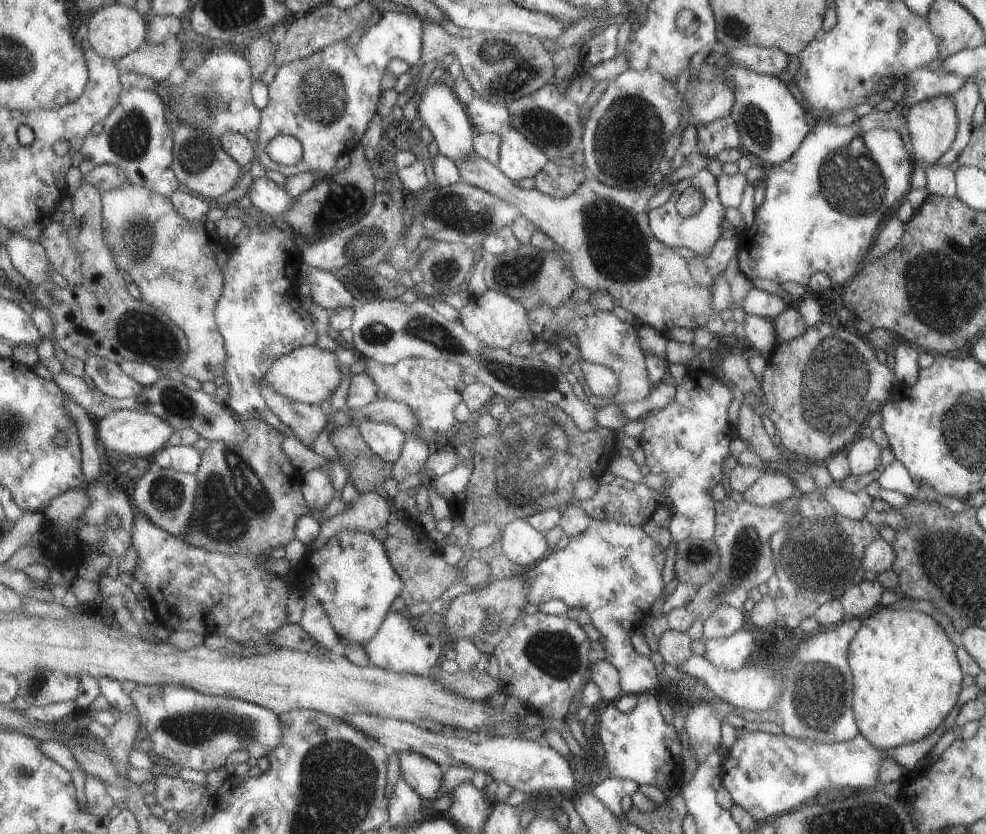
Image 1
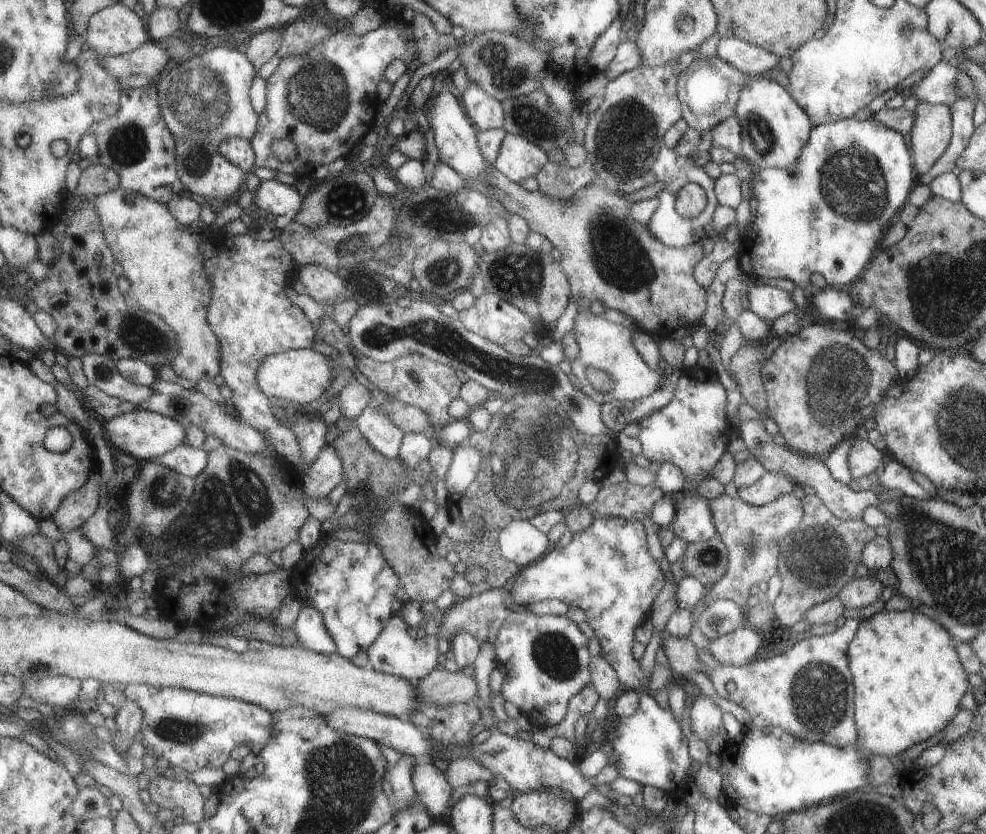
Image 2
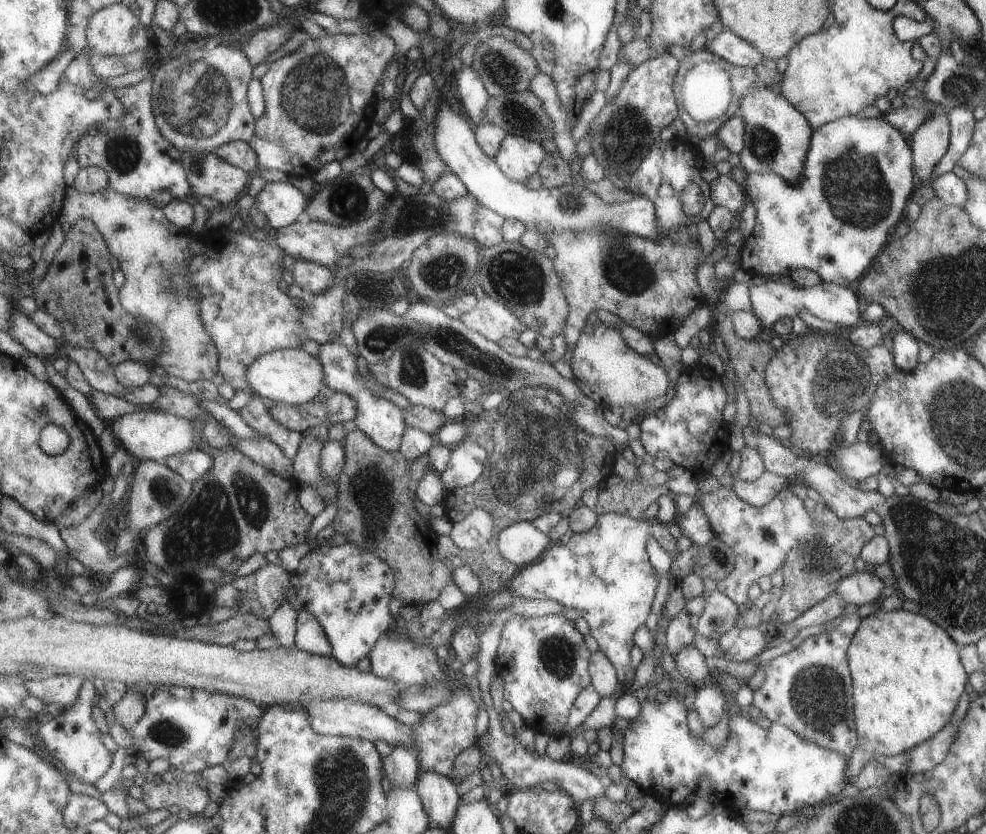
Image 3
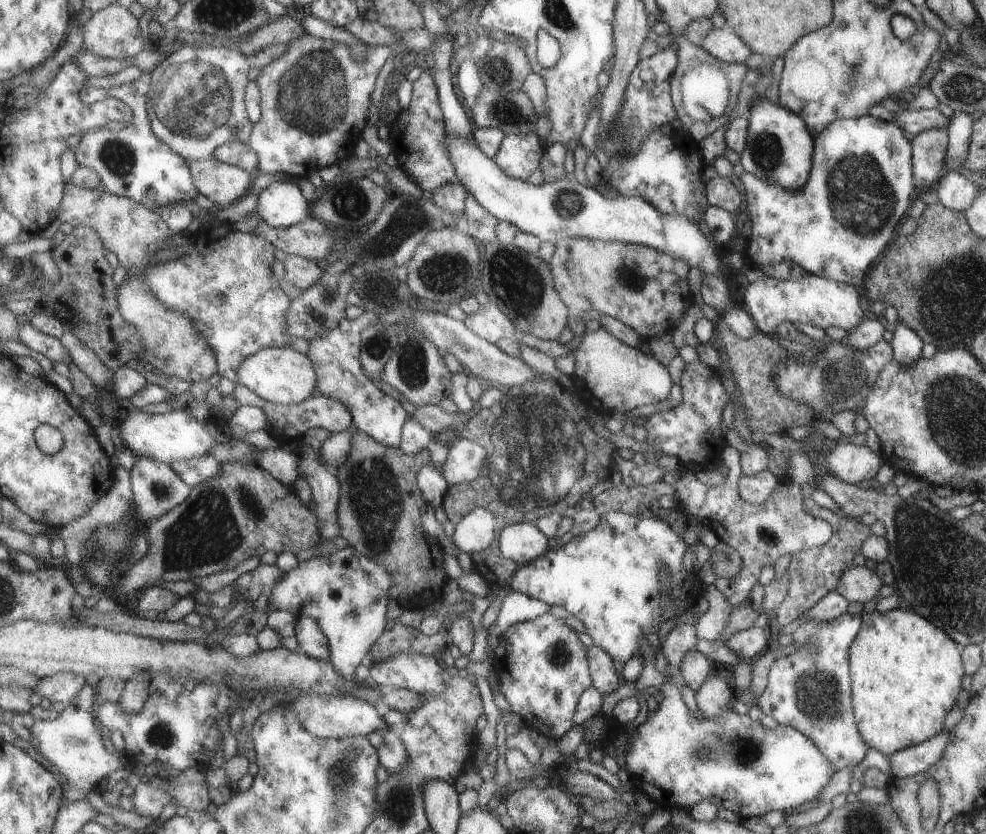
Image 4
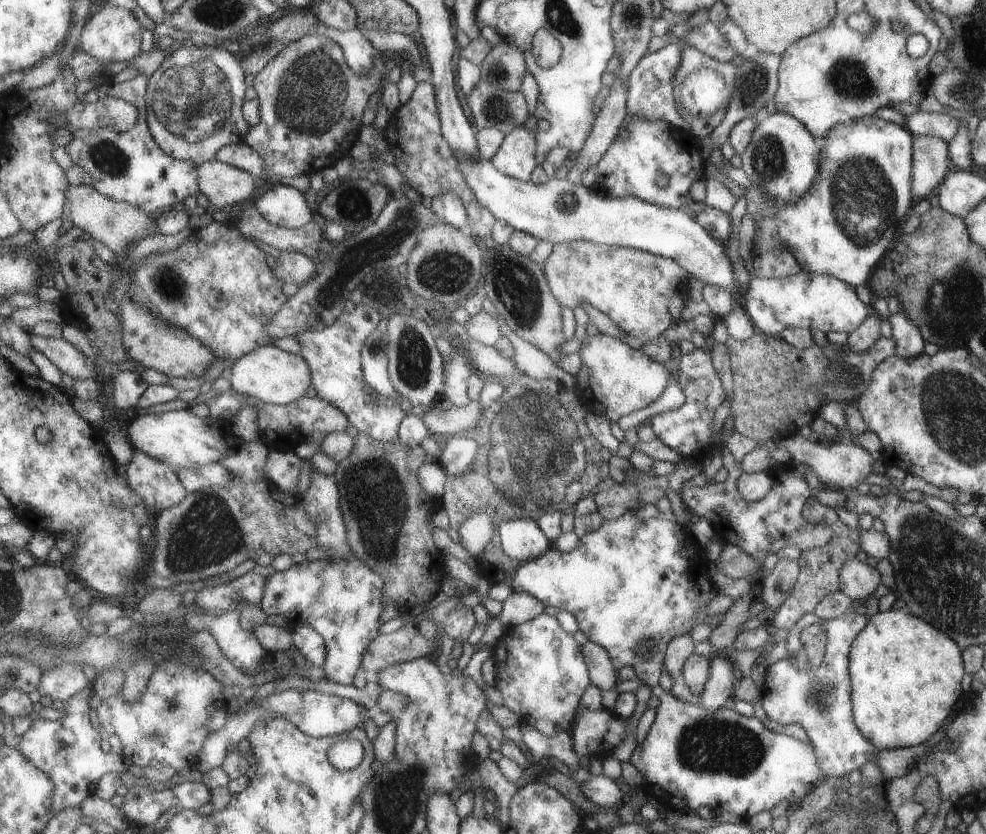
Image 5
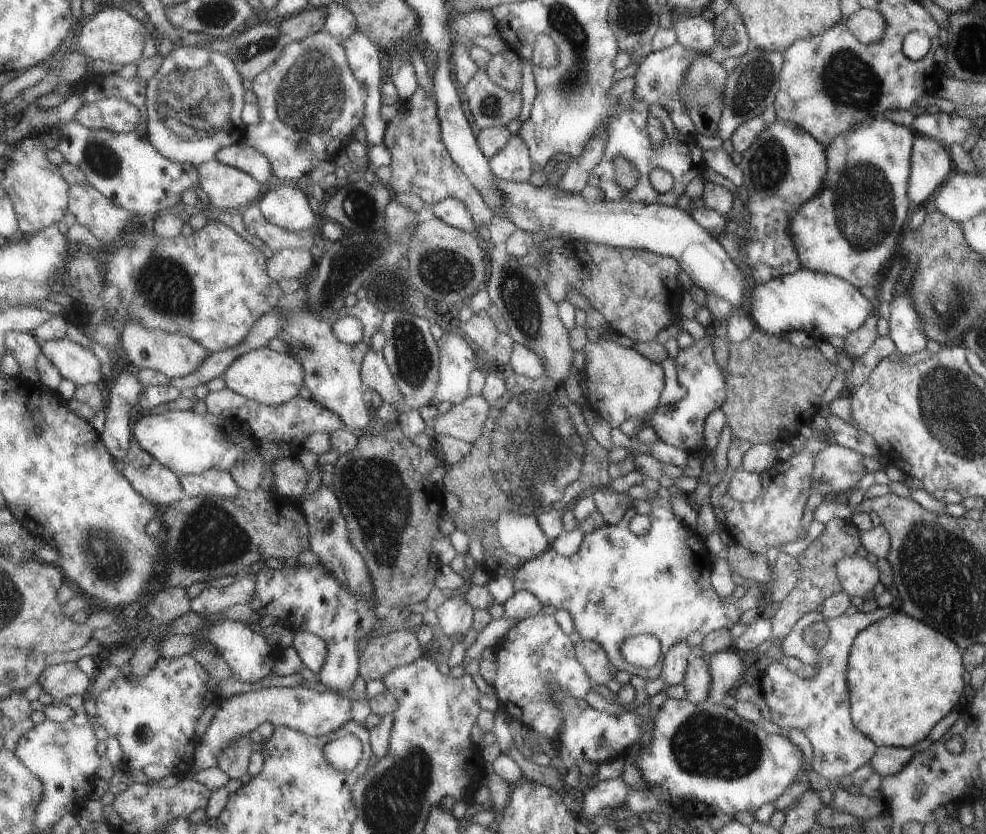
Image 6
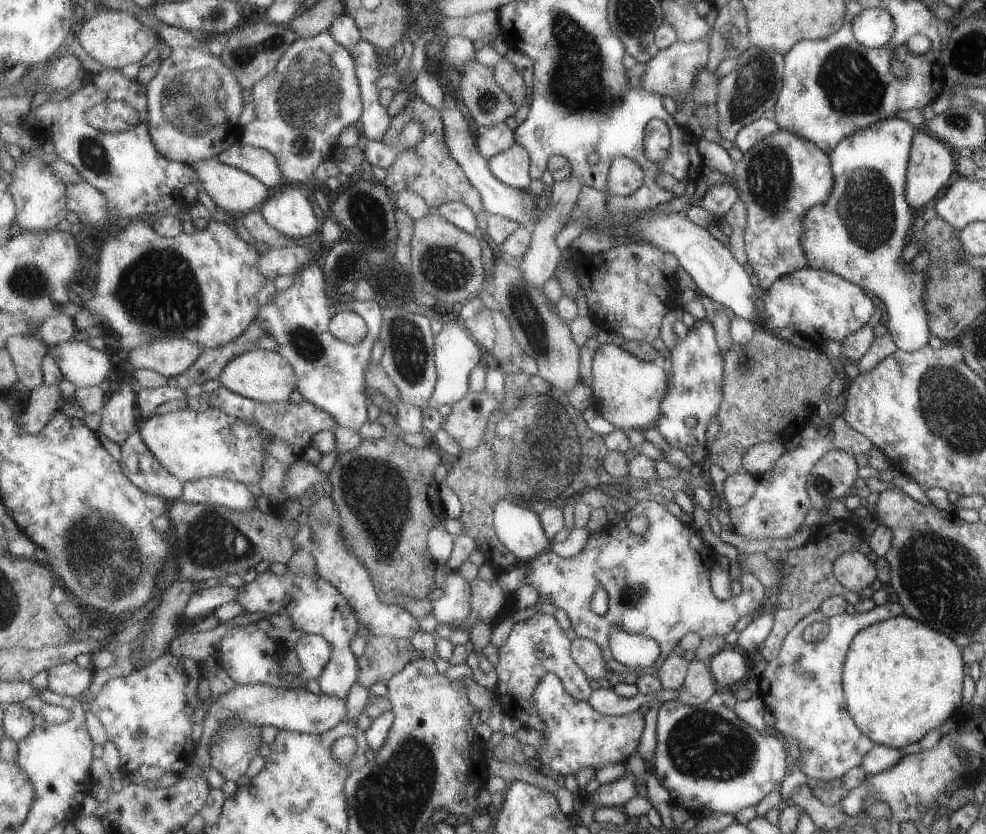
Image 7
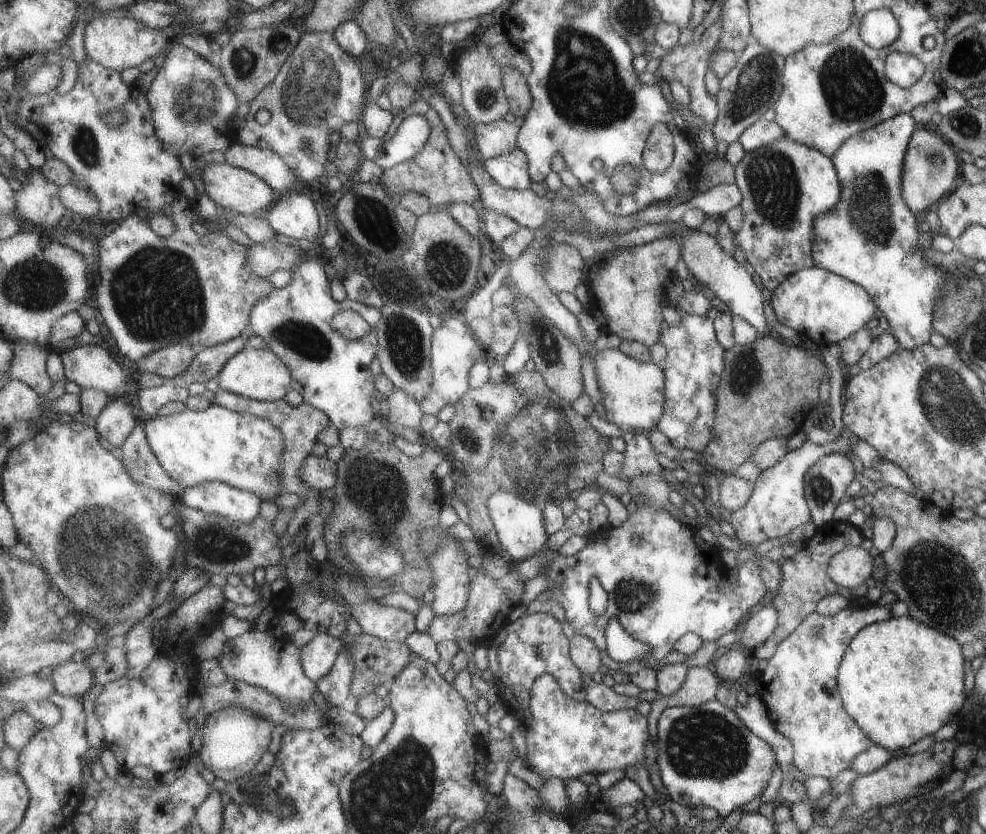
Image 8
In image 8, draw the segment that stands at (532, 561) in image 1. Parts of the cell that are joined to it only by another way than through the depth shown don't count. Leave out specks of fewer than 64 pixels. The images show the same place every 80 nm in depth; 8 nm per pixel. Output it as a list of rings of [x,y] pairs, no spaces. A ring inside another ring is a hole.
[[[515,490],[497,491],[489,499],[488,511],[507,557],[512,556],[517,562],[532,560],[532,556],[548,549],[550,536],[544,523],[544,509],[539,504],[525,500]]]

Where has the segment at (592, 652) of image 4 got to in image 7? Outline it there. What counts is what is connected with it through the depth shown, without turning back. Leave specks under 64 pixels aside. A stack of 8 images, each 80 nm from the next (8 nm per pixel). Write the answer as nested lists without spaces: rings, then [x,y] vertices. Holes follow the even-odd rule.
[[[575,638],[572,641],[572,655],[590,679],[597,681],[610,676],[608,660],[603,658],[601,648],[594,640]]]

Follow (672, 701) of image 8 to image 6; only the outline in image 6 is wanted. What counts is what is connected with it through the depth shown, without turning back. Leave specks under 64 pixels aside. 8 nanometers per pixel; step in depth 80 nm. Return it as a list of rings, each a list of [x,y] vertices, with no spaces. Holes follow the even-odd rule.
[[[707,657],[694,658],[687,667],[683,685],[686,698],[691,702],[699,704],[707,701],[712,679],[708,661]]]

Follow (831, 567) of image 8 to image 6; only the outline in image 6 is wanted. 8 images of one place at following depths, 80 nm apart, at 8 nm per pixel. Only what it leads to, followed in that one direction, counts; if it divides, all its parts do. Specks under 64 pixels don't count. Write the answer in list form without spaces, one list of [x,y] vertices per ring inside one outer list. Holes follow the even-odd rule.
[[[857,554],[840,558],[835,563],[840,590],[849,596],[863,596],[877,584],[877,568]]]

